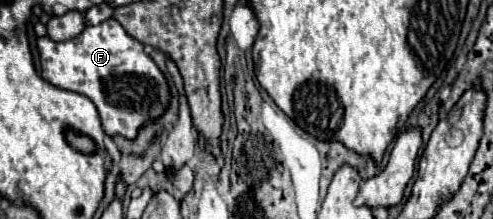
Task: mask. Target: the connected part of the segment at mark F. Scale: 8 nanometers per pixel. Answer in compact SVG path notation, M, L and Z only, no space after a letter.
M109 18L97 26L87 26L79 36L53 42L49 36L37 40L41 56L41 76L53 86L87 96L99 110L103 130L109 136L135 140L139 130L159 120L171 102L169 84L159 66L145 52L143 44L131 38L125 28Z

